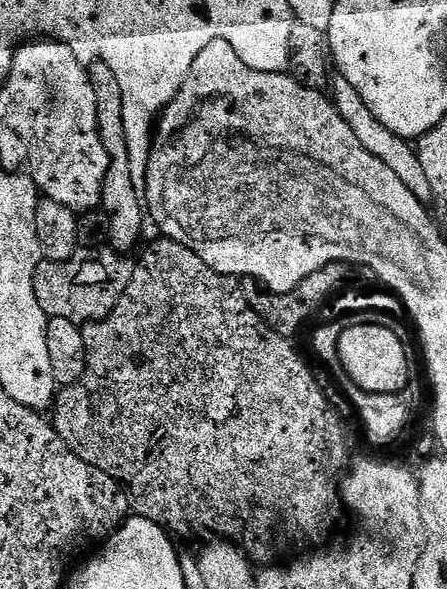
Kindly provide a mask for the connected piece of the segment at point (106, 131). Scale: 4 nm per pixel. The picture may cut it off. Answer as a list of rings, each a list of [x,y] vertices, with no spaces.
[[[95,62],[89,68],[90,80],[96,93],[96,121],[100,141],[104,141],[104,149],[108,149],[110,164],[104,179],[101,210],[110,222],[108,243],[119,253],[130,253],[142,239],[142,226],[146,223],[146,211],[143,192],[136,189],[136,181],[132,181],[132,161],[130,160],[130,137],[128,134],[128,112],[122,100],[122,86],[116,81],[116,73],[108,69],[108,65]]]

